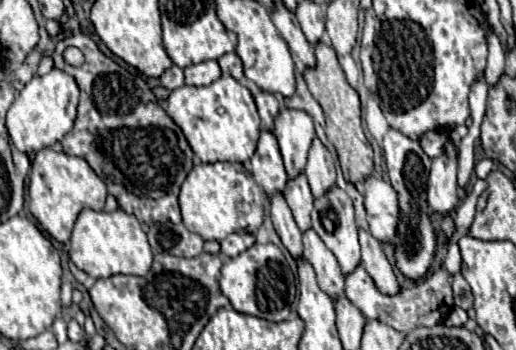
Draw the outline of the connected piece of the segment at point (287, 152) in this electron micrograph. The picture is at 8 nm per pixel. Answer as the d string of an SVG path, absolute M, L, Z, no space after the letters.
M288 108L280 110L280 114L274 122L274 136L278 138L288 178L296 178L298 174L302 174L306 170L306 154L310 152L310 142L316 138L312 118L306 112L300 112L300 110L288 110Z

